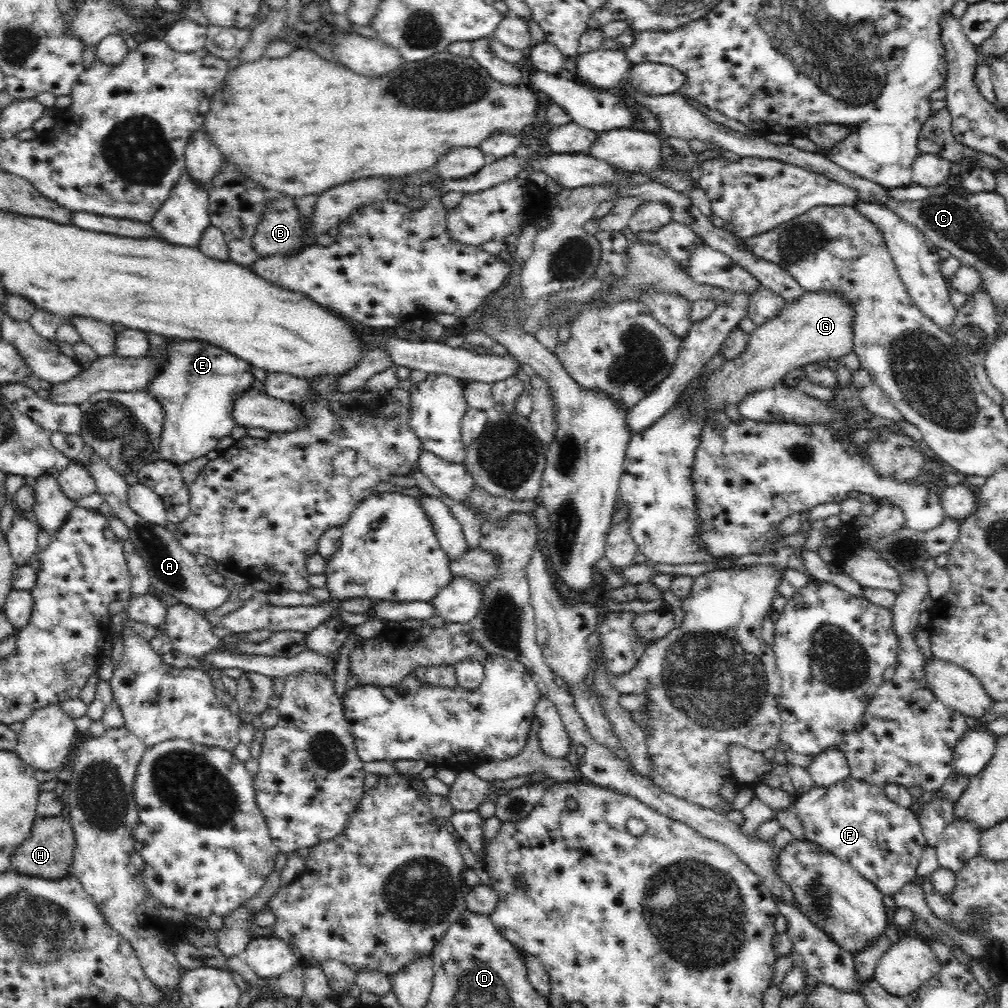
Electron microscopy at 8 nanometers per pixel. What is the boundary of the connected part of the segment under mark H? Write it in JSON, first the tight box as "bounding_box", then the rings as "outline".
{"bounding_box":[10,817,75,879],"outline":[[[36,817],[33,820],[30,836],[17,847],[12,848],[10,863],[14,871],[30,876],[58,879],[70,875],[75,836],[69,820],[65,817]]]}

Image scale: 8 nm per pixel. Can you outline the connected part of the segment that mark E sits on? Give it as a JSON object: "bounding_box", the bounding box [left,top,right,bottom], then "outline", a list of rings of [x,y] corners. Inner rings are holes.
{"bounding_box":[143,337,255,466],"outline":[[[165,337],[165,347],[152,348],[150,346],[143,358],[151,360],[157,368],[160,368],[159,372],[152,376],[148,386],[143,389],[146,395],[150,395],[162,407],[160,458],[180,466],[194,458],[206,456],[208,452],[215,450],[220,440],[231,436],[234,426],[237,426],[234,421],[234,404],[240,396],[253,390],[255,376],[250,363],[206,341],[169,339],[168,337]]]}

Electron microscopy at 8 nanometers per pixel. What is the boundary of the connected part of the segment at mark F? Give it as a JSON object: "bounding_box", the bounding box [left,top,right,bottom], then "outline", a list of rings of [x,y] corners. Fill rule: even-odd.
{"bounding_box":[794,777,927,894],"outline":[[[852,777],[842,778],[828,786],[814,785],[808,792],[797,797],[794,811],[803,824],[806,841],[817,844],[838,860],[850,864],[860,876],[876,885],[882,894],[896,894],[917,877],[920,858],[927,847],[917,813],[892,802],[881,787]]]}

